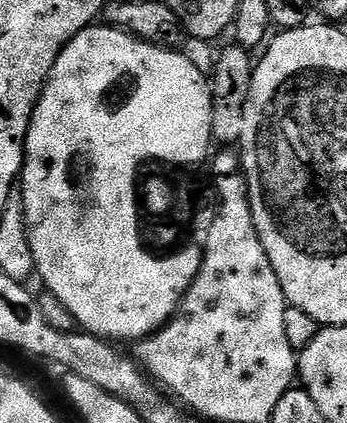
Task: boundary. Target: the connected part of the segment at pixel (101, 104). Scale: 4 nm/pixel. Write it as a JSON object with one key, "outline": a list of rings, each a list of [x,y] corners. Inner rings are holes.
{"outline":[[[91,25],[84,28],[62,50],[60,57],[56,57],[56,65],[52,65],[46,84],[42,87],[42,96],[38,99],[34,116],[30,122],[30,128],[26,134],[26,162],[22,165],[22,174],[20,176],[22,213],[26,221],[28,241],[32,245],[32,257],[34,258],[34,270],[37,278],[42,279],[45,288],[51,294],[57,296],[58,300],[65,305],[75,324],[81,330],[91,335],[97,335],[99,339],[107,341],[130,339],[129,341],[137,341],[159,331],[173,319],[179,303],[186,296],[186,291],[194,284],[194,279],[198,275],[198,268],[202,265],[204,251],[201,246],[183,246],[180,253],[174,253],[166,257],[170,259],[157,259],[156,256],[149,255],[146,252],[144,235],[134,235],[134,163],[138,163],[138,159],[142,159],[142,155],[166,155],[166,159],[191,159],[195,165],[201,165],[206,159],[206,154],[208,154],[208,159],[211,154],[210,143],[212,144],[214,139],[212,97],[210,96],[211,80],[207,78],[203,71],[196,69],[196,65],[192,65],[192,61],[188,61],[188,57],[182,54],[181,50],[157,47],[151,43],[145,43],[144,40],[137,39],[135,35],[129,35],[127,31],[121,31],[118,27],[98,26]],[[125,75],[131,75],[134,78],[134,88],[131,89],[126,104],[113,111],[106,104],[106,94],[109,93],[110,86],[117,79],[124,78]]]}

